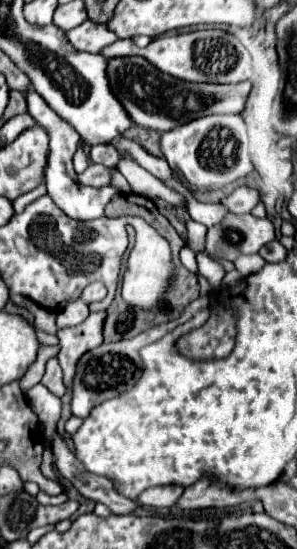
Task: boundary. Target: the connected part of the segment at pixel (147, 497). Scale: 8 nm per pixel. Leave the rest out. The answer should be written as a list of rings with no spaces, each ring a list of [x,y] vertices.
[[[158,486],[158,488],[148,488],[138,496],[138,502],[142,506],[152,506],[152,508],[170,508],[178,500],[178,494],[182,492],[182,486]]]

